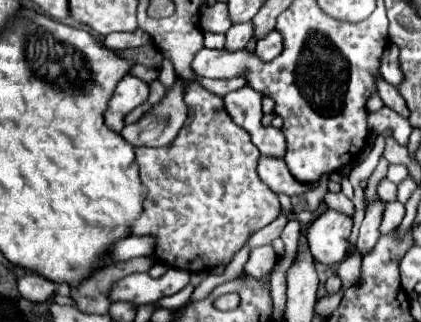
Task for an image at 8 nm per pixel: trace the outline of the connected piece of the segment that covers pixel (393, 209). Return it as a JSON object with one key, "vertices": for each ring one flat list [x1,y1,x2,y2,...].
{"vertices":[[401,202,387,204,385,214,383,214,383,222,381,222,381,234,387,234,393,228,397,228,401,224,403,216,405,216,405,206]]}

